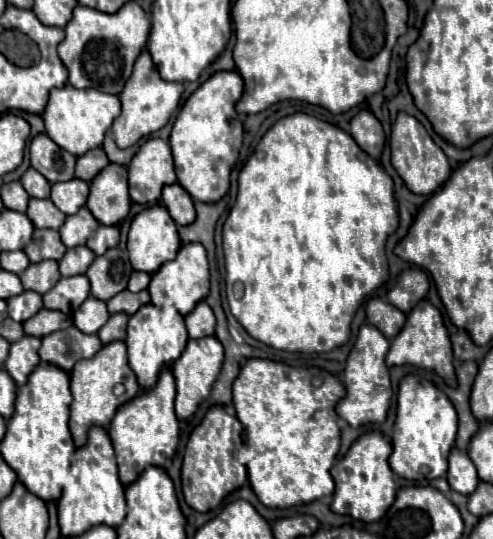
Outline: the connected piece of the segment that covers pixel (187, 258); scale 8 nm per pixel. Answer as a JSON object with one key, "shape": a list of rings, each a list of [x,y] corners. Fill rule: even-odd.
{"shape":[[[200,243],[182,245],[178,257],[170,263],[164,263],[148,285],[148,293],[154,305],[174,305],[182,315],[188,315],[210,291],[210,273],[208,273],[208,257],[206,249]]]}

